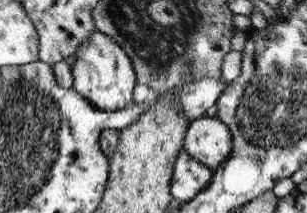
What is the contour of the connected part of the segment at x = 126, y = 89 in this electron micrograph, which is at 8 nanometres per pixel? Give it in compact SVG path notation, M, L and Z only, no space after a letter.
M94 30L77 50L77 60L72 64L72 88L99 110L115 111L125 108L133 100L136 69L132 57L115 39L103 31Z

